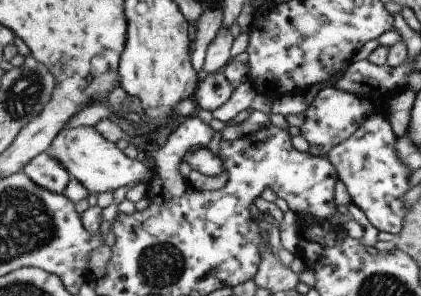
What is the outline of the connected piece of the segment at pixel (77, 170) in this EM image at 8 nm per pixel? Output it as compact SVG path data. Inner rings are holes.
M95 126L66 128L60 132L49 151L56 160L60 160L68 168L73 179L80 180L90 193L98 195L105 192L113 193L138 182L148 185L155 175L154 170L148 168L144 158L132 160L124 150L120 150L118 144L109 140Z

